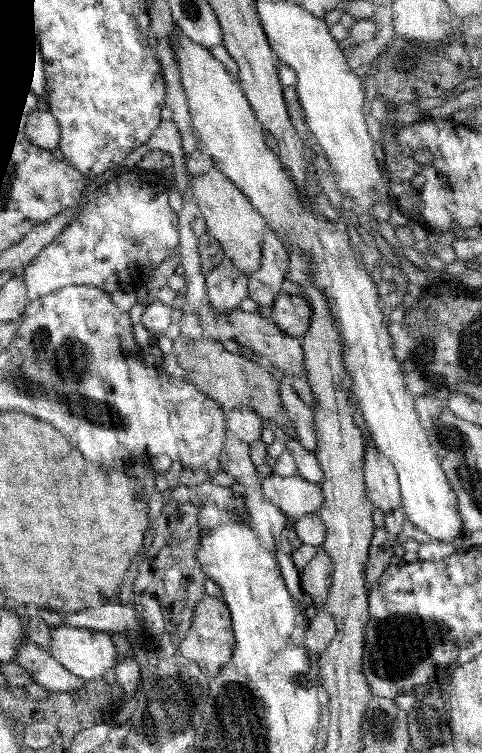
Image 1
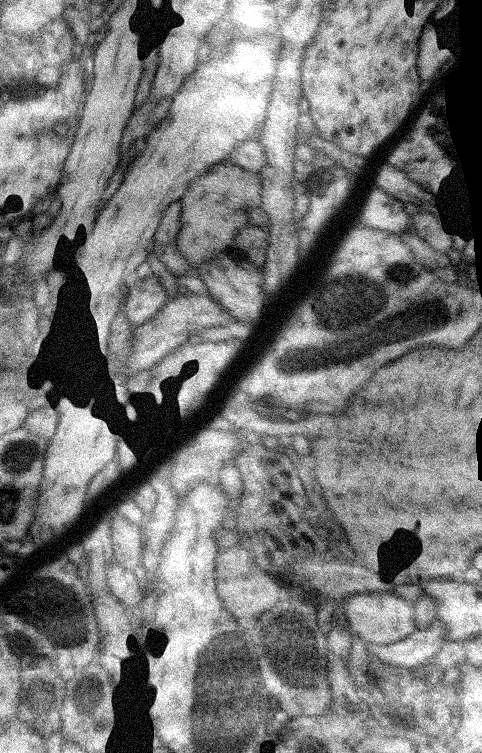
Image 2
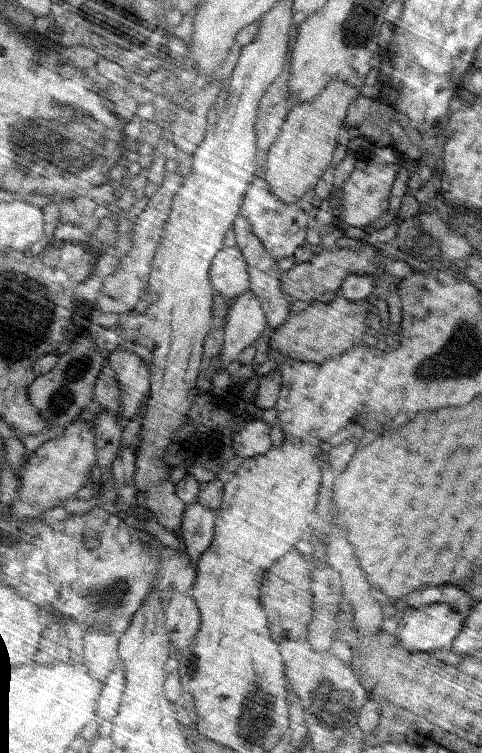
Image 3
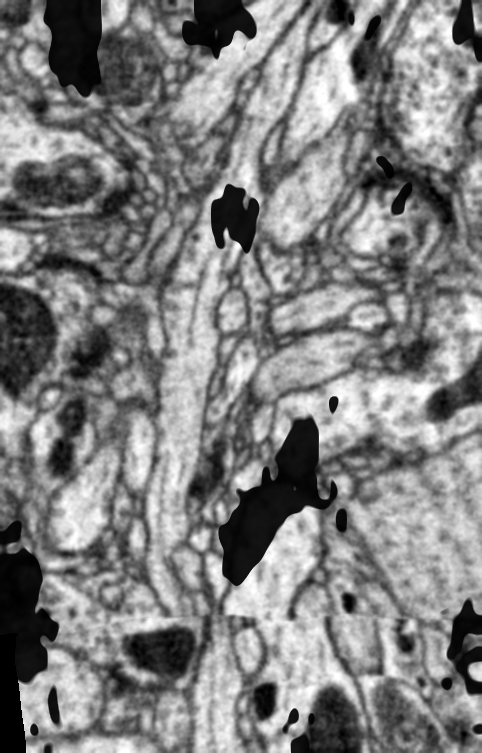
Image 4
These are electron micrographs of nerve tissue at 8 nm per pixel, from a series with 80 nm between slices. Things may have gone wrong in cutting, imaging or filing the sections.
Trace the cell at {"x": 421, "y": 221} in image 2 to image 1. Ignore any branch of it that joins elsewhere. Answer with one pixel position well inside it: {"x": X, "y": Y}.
{"x": 9, "y": 303}

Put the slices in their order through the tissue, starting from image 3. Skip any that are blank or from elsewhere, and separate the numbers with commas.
3, 4, 1, 2

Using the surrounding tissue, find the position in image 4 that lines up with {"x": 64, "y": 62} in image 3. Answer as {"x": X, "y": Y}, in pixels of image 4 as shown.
{"x": 63, "y": 115}

